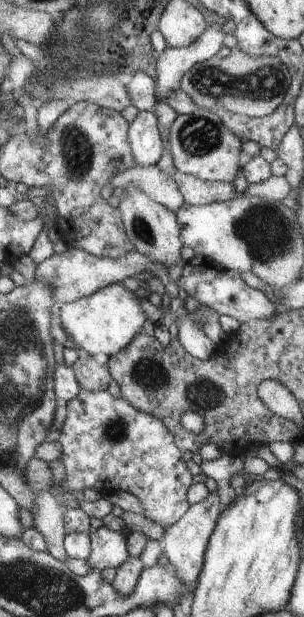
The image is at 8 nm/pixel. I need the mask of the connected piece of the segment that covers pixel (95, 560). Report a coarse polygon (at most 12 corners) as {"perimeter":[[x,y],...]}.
{"perimeter":[[91,532],[87,564],[100,572],[127,561],[127,534]]}

